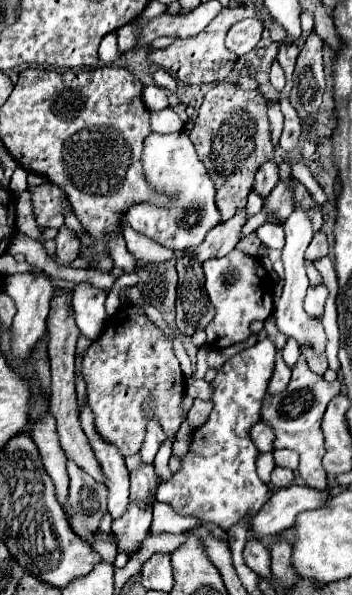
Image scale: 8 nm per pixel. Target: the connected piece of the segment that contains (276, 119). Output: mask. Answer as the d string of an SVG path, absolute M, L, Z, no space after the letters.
M270 104L270 106L268 106L268 118L270 118L270 128L272 128L272 142L276 144L278 138L280 138L280 132L282 132L282 120L284 120L278 104Z

